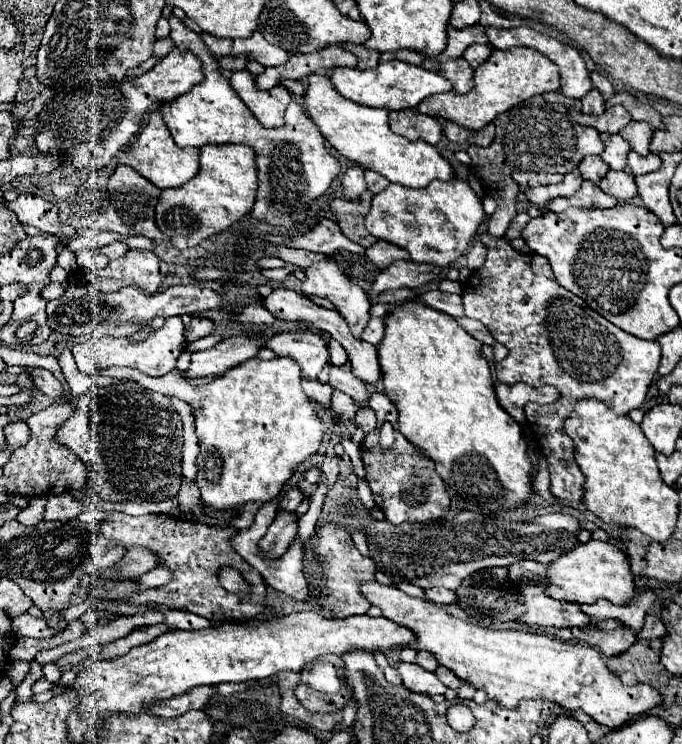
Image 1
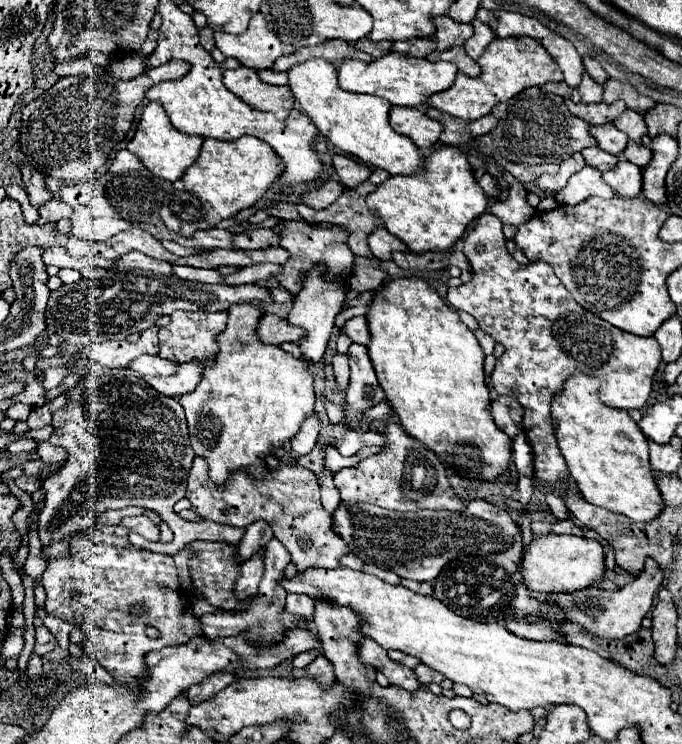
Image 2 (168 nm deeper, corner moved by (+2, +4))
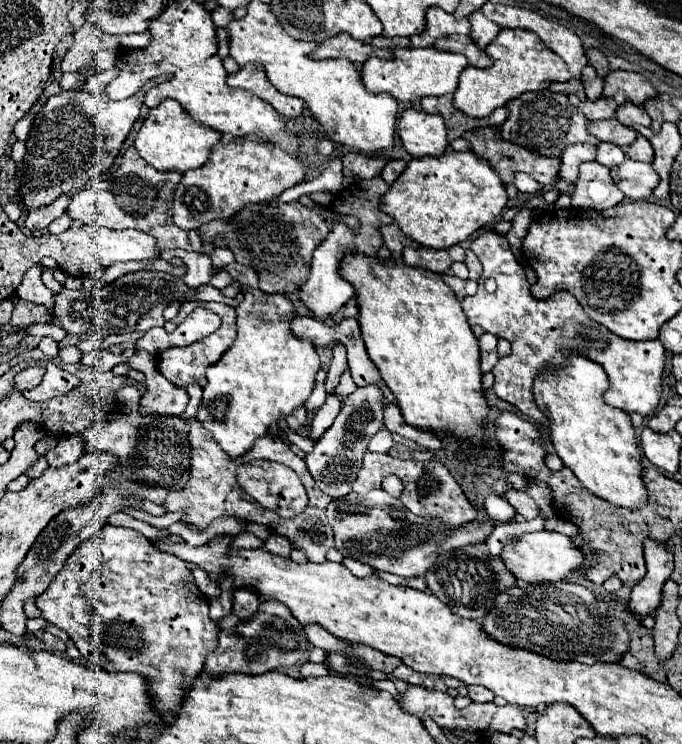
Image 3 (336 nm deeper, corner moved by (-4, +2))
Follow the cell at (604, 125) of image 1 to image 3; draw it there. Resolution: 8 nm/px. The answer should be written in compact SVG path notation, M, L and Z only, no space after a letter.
M617 92L613 98L605 98L603 96L603 98L595 100L595 102L591 102L591 100L581 102L575 96L569 96L569 102L575 108L579 108L587 116L587 120L607 120L607 118L615 118L617 108L623 106L627 102L627 98L625 98L625 94Z

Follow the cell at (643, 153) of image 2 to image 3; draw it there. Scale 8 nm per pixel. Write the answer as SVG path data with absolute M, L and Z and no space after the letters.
M639 134L637 140L627 148L627 156L629 156L631 160L639 160L639 162L651 164L651 162L653 162L653 146L649 144L647 138L643 138L643 136Z

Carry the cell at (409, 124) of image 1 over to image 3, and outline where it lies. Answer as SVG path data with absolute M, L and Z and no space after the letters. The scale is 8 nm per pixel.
M407 108L397 122L397 134L405 150L415 158L441 156L447 150L447 128L437 114Z

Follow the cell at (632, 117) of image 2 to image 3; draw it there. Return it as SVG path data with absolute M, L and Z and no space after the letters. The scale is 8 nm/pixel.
M625 102L623 106L619 106L617 110L617 120L629 128L633 128L635 124L641 126L651 126L651 118L649 114L645 114L643 106L633 106L631 102Z

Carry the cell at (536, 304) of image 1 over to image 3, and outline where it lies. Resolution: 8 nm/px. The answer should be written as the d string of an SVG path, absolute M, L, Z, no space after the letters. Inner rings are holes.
M495 230L481 232L471 242L471 250L481 260L483 274L477 280L477 294L465 296L461 300L461 308L465 310L471 326L479 324L485 332L491 332L497 338L505 338L511 344L511 354L499 358L499 362L493 368L493 390L501 400L513 404L529 420L537 422L545 432L549 432L547 416L535 404L533 382L545 368L565 366L569 362L569 356L579 354L597 362L607 372L607 404L611 404L613 408L621 408L625 412L639 412L641 416L649 416L655 410L661 398L661 374L665 368L665 348L659 340L635 342L619 338L617 334L609 332L605 326L589 318L585 310L581 310L577 298L565 290L557 290L549 298L537 300L531 294L523 266L509 250L505 236L497 234ZM487 278L493 278L497 282L497 290L491 294L485 290L483 284Z

